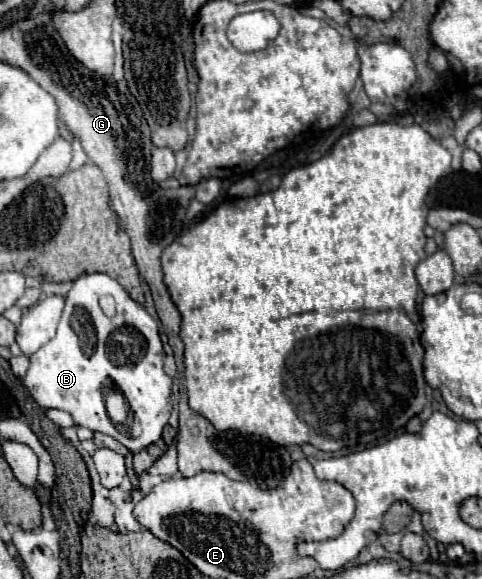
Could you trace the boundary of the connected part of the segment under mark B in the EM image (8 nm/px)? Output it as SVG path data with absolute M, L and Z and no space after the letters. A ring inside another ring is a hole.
M83 274L73 282L65 296L65 308L55 338L29 356L31 366L23 378L23 384L41 408L65 410L73 416L77 426L107 434L135 454L161 438L173 410L173 380L163 370L163 356L165 352L159 338L159 326L151 314L137 304L111 276ZM99 300L113 300L113 310L105 312ZM109 354L117 354L117 358L109 362ZM129 364L143 364L143 386L139 386L139 390L123 390L129 386L129 382L139 382L137 372L133 372ZM111 386L123 394L139 396L139 402L135 398L133 404L129 404L129 412L123 422L113 422L109 418L105 398L111 392ZM133 416L141 420L139 424L143 424L143 430L131 430Z

